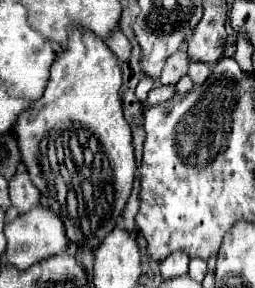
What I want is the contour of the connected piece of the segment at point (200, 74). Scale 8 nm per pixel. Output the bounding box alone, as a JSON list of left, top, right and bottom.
[188,60,210,86]

